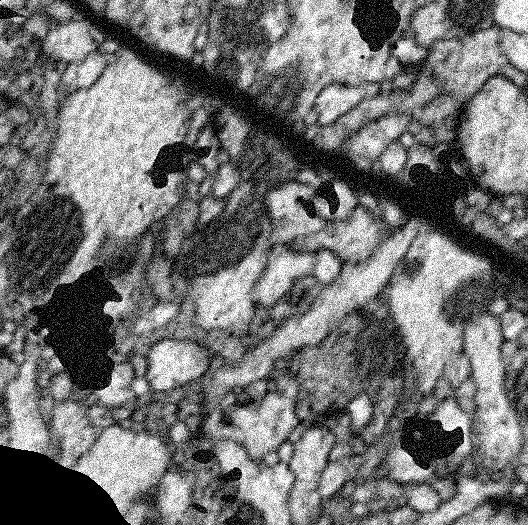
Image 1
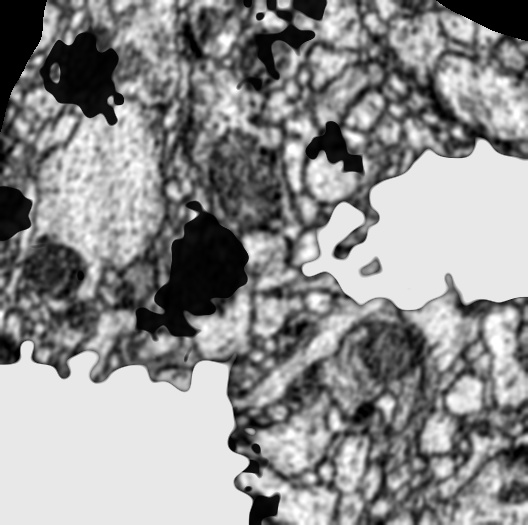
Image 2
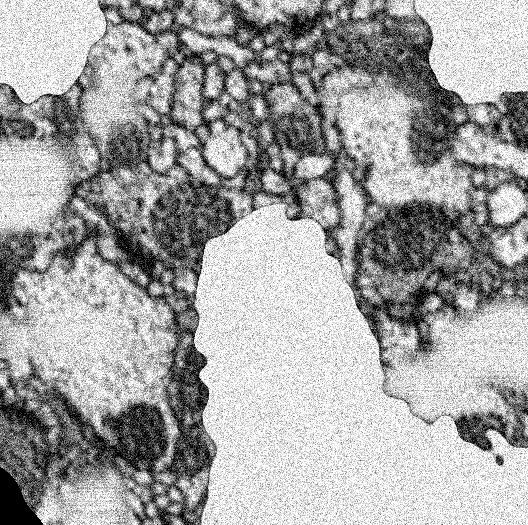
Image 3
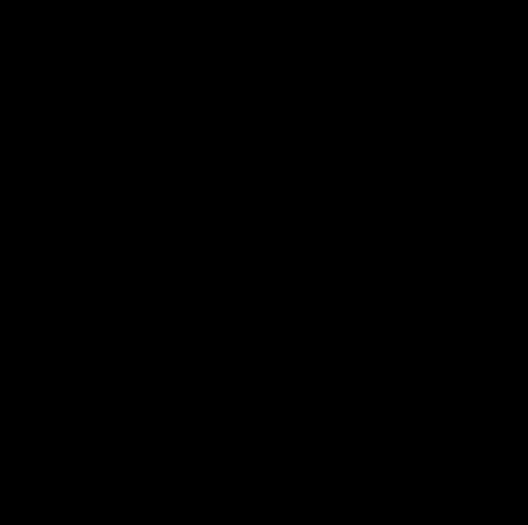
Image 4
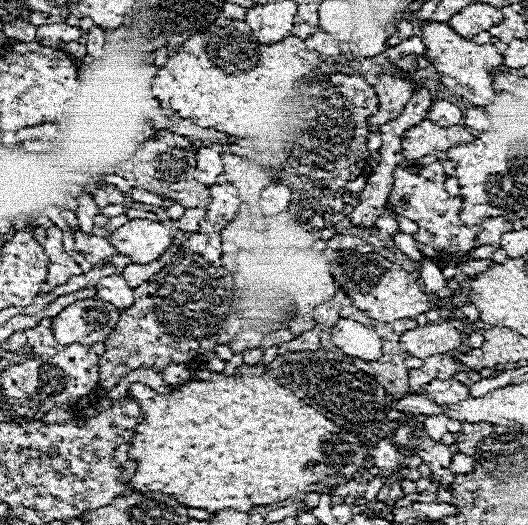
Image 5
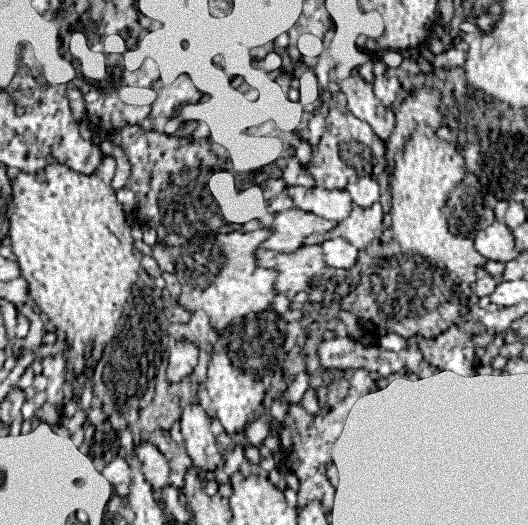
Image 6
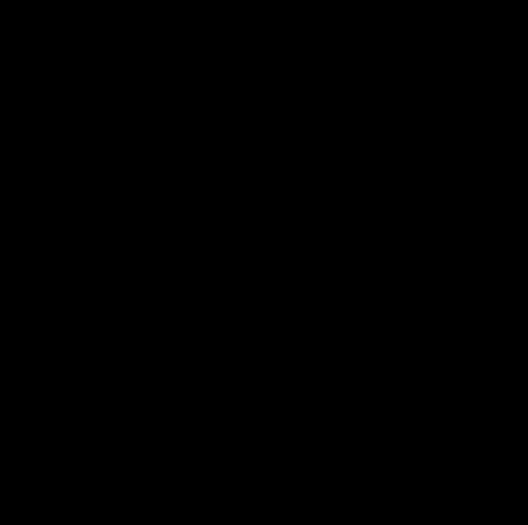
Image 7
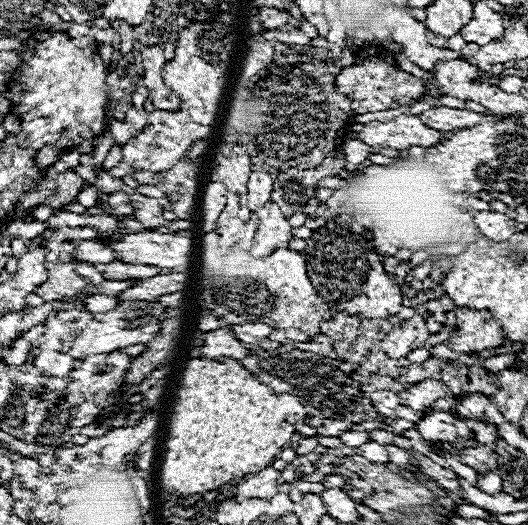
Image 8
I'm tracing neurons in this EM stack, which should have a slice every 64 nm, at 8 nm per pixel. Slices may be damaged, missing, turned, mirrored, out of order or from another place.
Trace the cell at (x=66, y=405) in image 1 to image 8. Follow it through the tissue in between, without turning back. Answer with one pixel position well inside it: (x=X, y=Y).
(x=474, y=330)

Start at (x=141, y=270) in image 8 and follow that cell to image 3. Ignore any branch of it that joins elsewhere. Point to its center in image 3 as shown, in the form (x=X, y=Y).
(x=186, y=110)

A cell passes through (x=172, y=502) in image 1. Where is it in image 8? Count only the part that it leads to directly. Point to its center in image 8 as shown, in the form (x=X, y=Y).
(x=497, y=227)

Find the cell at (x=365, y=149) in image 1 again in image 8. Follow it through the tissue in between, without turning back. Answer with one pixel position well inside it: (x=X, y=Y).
(x=11, y=188)

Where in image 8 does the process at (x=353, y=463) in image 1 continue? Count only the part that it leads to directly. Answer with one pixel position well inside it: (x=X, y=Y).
(x=443, y=119)

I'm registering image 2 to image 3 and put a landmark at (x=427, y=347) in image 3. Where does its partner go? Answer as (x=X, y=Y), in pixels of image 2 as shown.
(x=328, y=455)

